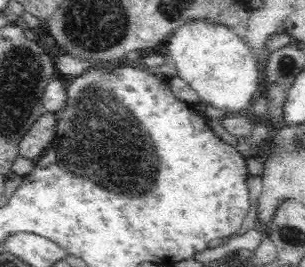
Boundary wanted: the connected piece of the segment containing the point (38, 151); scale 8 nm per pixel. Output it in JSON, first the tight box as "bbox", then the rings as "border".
{"bbox":[17,110,55,162],"border":[[[46,110],[41,116],[37,116],[37,120],[35,120],[35,122],[29,126],[29,130],[21,136],[21,140],[19,140],[19,144],[17,144],[19,154],[35,162],[55,137],[55,115]]]}

